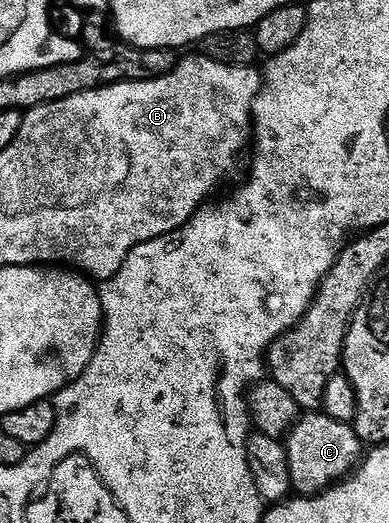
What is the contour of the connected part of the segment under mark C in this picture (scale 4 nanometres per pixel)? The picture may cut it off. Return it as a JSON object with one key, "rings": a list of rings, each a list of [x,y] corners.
{"rings":[[[323,411],[298,416],[283,444],[291,471],[292,492],[302,497],[314,497],[330,485],[344,481],[363,460],[363,443],[352,425],[339,423],[339,419],[331,419]]]}

